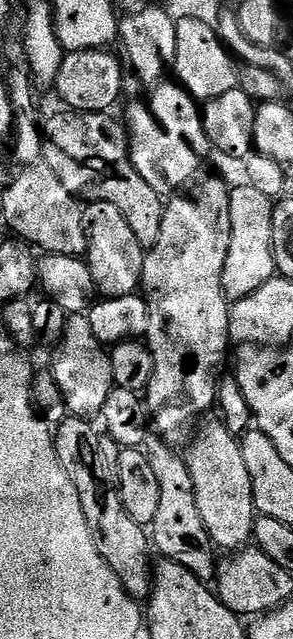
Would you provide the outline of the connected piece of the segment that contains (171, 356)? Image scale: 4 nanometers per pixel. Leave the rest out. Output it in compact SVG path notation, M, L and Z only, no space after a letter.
M206 179L197 184L194 199L174 197L165 204L164 221L160 225L160 241L146 251L142 270L142 286L148 309L148 329L144 342L150 348L154 372L144 398L152 416L152 427L162 440L171 445L189 444L200 420L217 404L218 380L223 378L222 362L231 350L231 304L222 288L224 261L228 261L228 245L232 237L230 192L222 179Z

